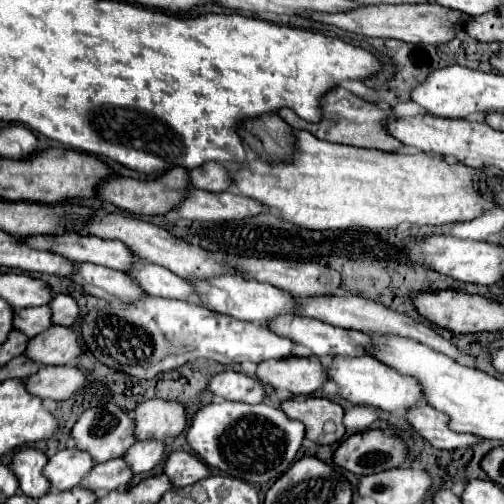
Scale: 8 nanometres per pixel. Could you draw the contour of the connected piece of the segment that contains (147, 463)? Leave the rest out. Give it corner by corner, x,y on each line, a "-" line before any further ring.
136,441
126,453
124,461
132,473
144,473
162,463
166,457
166,445
160,441

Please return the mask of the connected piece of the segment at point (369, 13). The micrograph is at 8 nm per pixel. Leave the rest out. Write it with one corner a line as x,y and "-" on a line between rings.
422,3
422,5
364,5
360,9
348,11
348,13
336,13
336,15
320,15
320,13
306,13
306,17
336,25
340,29
366,35
366,37
390,37
390,39
402,39
408,43
426,43
426,45
442,45
456,37
458,27
464,29
464,25
472,19
466,13
458,13
454,9
442,7
438,3

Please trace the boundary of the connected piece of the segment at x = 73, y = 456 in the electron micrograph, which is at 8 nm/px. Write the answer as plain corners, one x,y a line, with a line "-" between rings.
62,449
48,459
42,473
50,483
50,491
68,491
80,483
84,473
92,469
92,463
92,457
84,451

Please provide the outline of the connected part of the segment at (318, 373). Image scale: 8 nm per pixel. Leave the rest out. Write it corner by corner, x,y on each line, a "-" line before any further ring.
318,357
268,359
258,365
256,377
274,389
288,389
292,395
310,395
326,381
326,365

